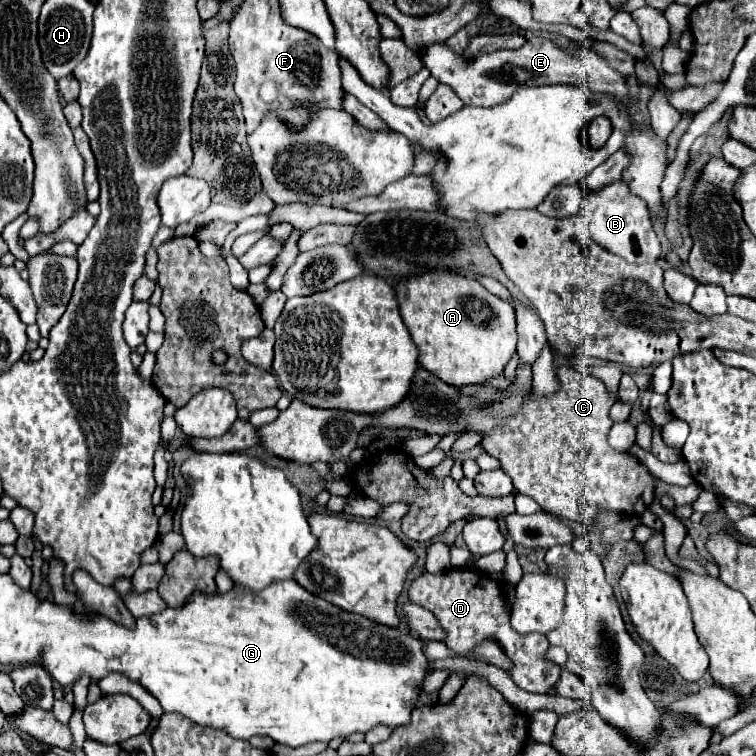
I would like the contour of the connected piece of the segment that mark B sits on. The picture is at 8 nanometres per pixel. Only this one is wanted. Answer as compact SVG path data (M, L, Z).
M616 181L606 185L596 193L588 193L584 197L584 217L590 217L590 233L600 247L606 247L614 255L630 263L650 263L662 257L662 245L658 235L654 233L646 203L630 193L624 181Z

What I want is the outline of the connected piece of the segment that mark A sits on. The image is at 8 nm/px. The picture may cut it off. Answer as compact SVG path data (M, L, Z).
M432 271L422 273L408 281L400 281L394 289L400 301L402 319L410 331L412 341L420 351L418 355L420 367L424 367L438 379L444 379L444 383L452 383L454 387L486 383L488 379L500 375L506 369L512 355L516 353L518 333L514 309L500 297L486 291L476 279L448 271Z

